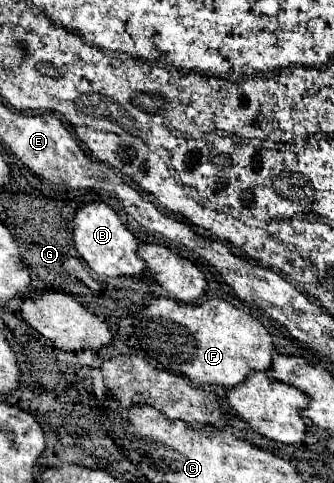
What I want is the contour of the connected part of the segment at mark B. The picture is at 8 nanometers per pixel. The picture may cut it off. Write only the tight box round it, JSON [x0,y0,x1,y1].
[73,201,145,277]

